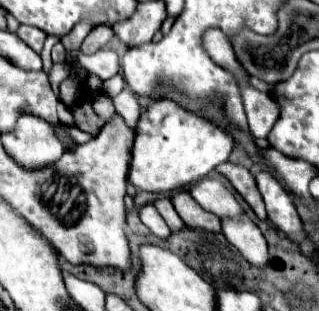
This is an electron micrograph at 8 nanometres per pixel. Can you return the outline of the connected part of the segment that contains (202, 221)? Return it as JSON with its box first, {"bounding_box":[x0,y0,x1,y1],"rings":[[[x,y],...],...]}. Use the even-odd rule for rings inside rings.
{"bounding_box":[172,191,220,231],"rings":[[[182,191],[176,193],[172,199],[174,209],[178,211],[178,215],[182,217],[182,221],[188,227],[198,227],[198,229],[206,229],[206,231],[220,231],[220,219],[208,211],[204,211],[190,193]]]}

